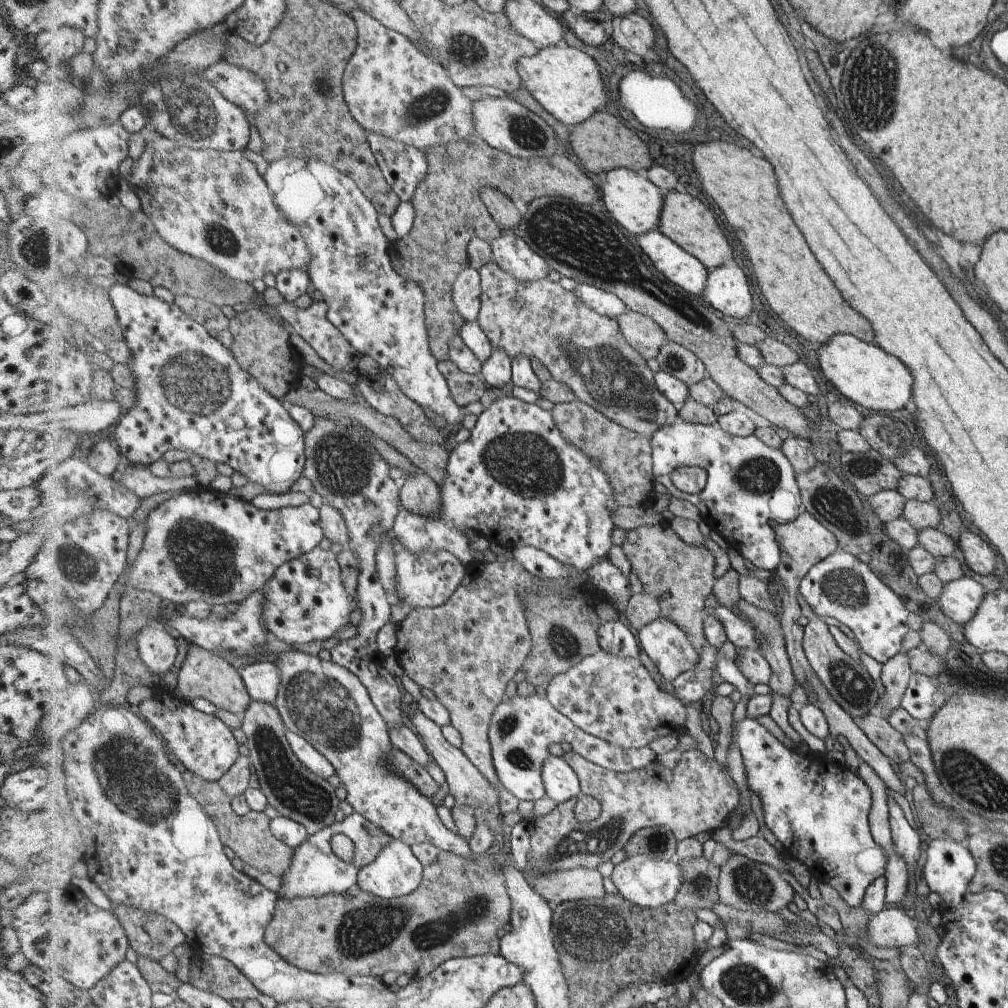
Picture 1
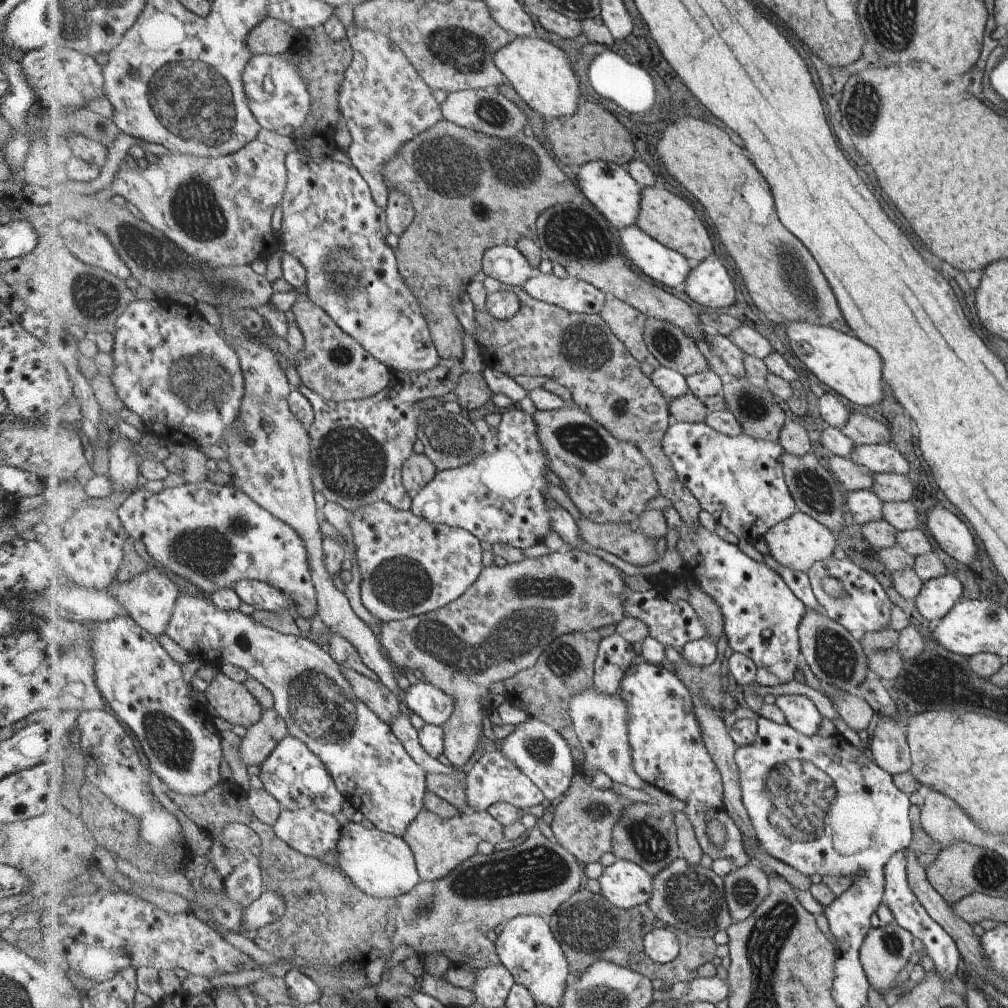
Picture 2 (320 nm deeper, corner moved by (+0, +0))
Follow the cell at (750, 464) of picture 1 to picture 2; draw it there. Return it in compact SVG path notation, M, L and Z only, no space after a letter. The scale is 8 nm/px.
M672 421L664 438L664 451L672 460L679 478L689 487L702 508L741 540L751 544L761 540L776 524L787 520L798 511L798 504L786 481L781 460L785 450L780 442L756 439L744 432L732 437L715 430L707 423Z

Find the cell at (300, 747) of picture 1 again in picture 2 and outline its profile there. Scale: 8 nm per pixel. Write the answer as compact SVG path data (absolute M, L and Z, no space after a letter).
M287 735L269 758L261 764L258 775L263 788L267 789L285 809L322 810L331 814L339 814L343 810L346 796L337 788L332 774L306 742L299 737Z

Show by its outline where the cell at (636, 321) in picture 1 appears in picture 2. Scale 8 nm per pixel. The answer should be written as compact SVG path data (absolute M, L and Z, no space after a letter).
M609 296L600 314L640 363L646 362L655 369L662 366L645 342L644 328L647 317L645 318L640 310L617 297Z

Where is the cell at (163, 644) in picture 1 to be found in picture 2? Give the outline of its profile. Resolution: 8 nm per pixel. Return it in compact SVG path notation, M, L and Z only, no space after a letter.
M152 563L148 571L135 575L124 583L113 583L109 592L126 608L131 615L145 630L159 636L166 632L166 628L180 597L179 588L173 582L171 576L159 565Z

